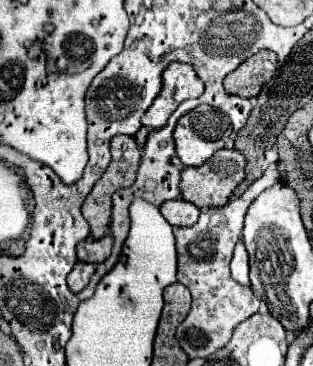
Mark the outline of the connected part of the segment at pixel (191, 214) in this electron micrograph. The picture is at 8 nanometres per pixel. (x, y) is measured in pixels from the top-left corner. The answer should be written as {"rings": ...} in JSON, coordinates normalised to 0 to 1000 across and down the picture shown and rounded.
{"rings":[[[585,544],[559,549],[527,549],[514,560],[514,587],[546,609],[546,615],[617,615],[636,593],[636,571]]]}

